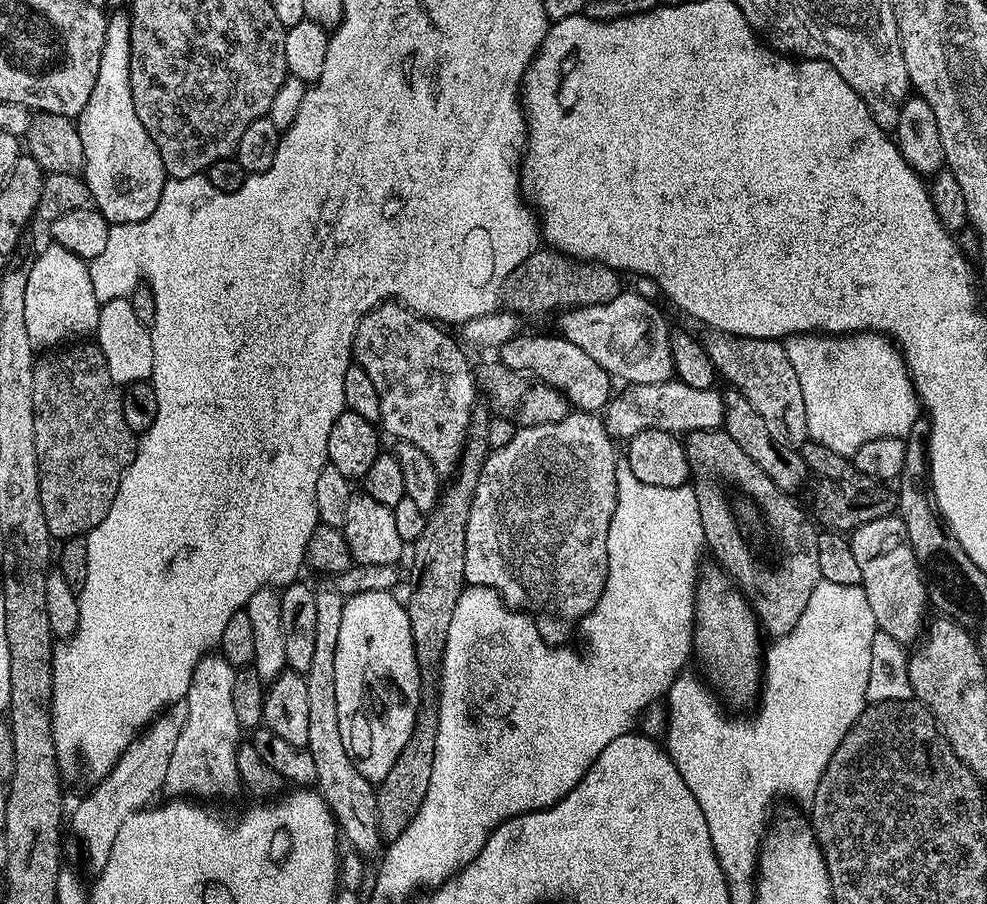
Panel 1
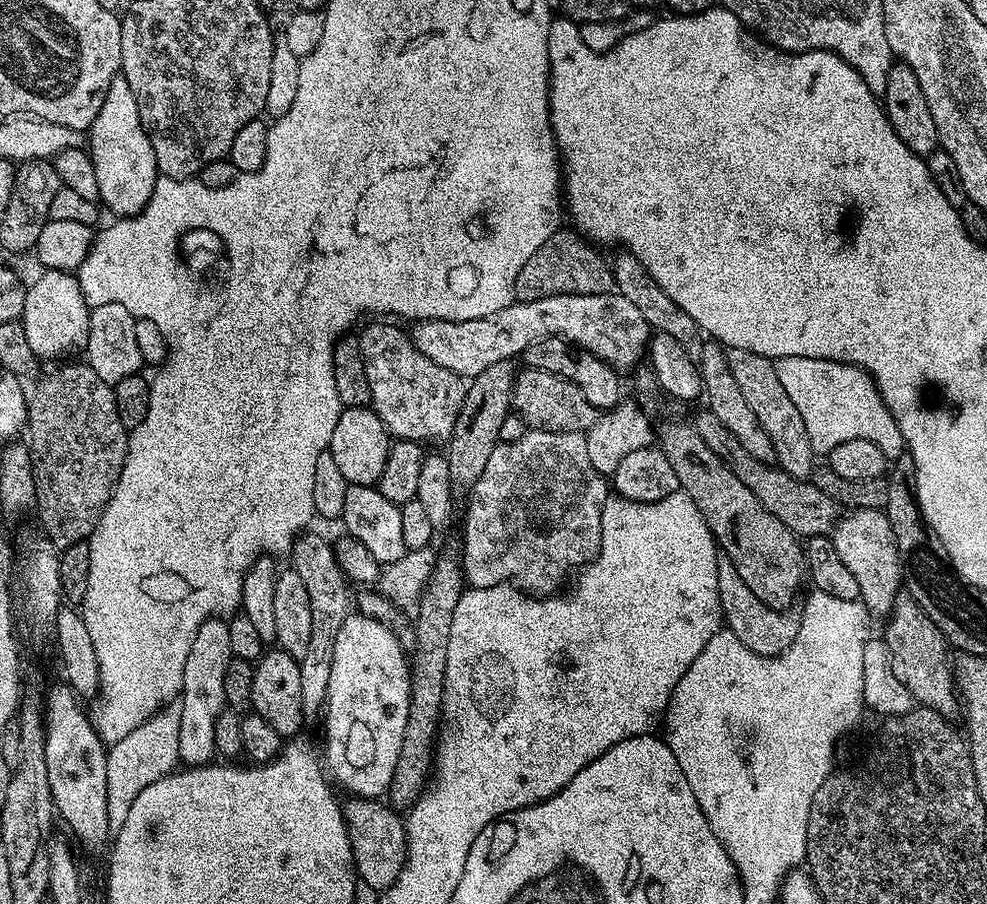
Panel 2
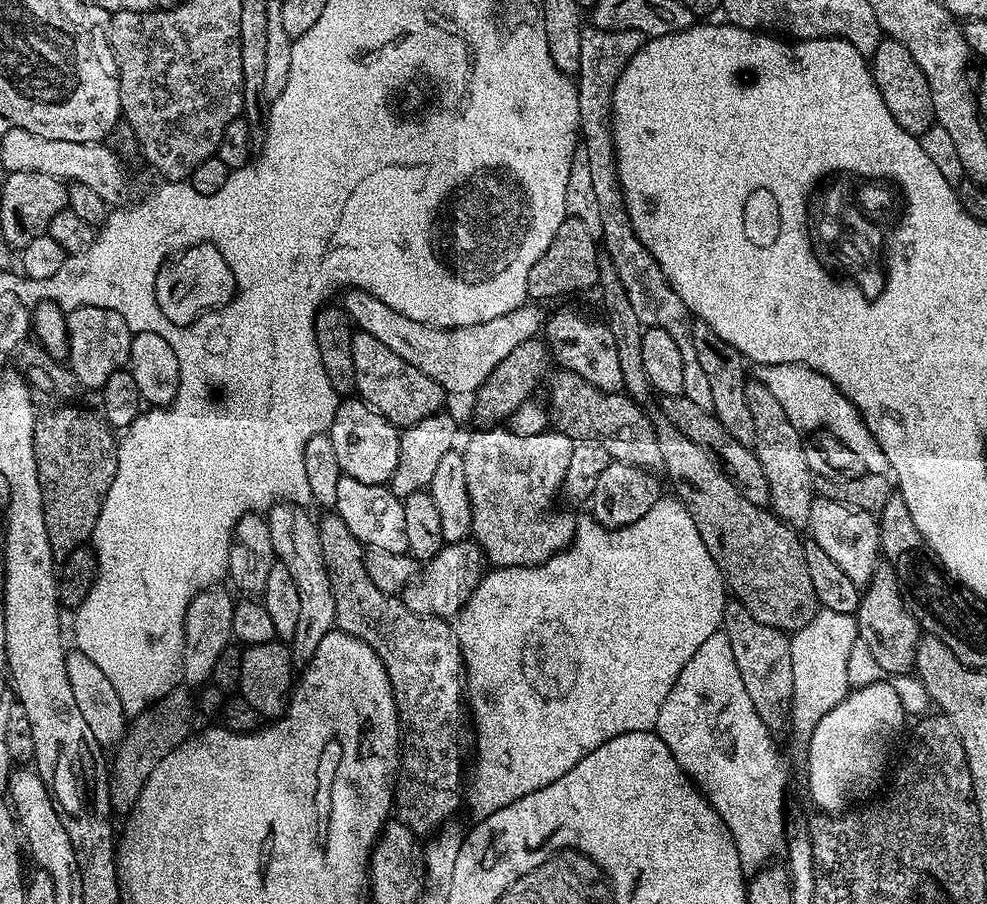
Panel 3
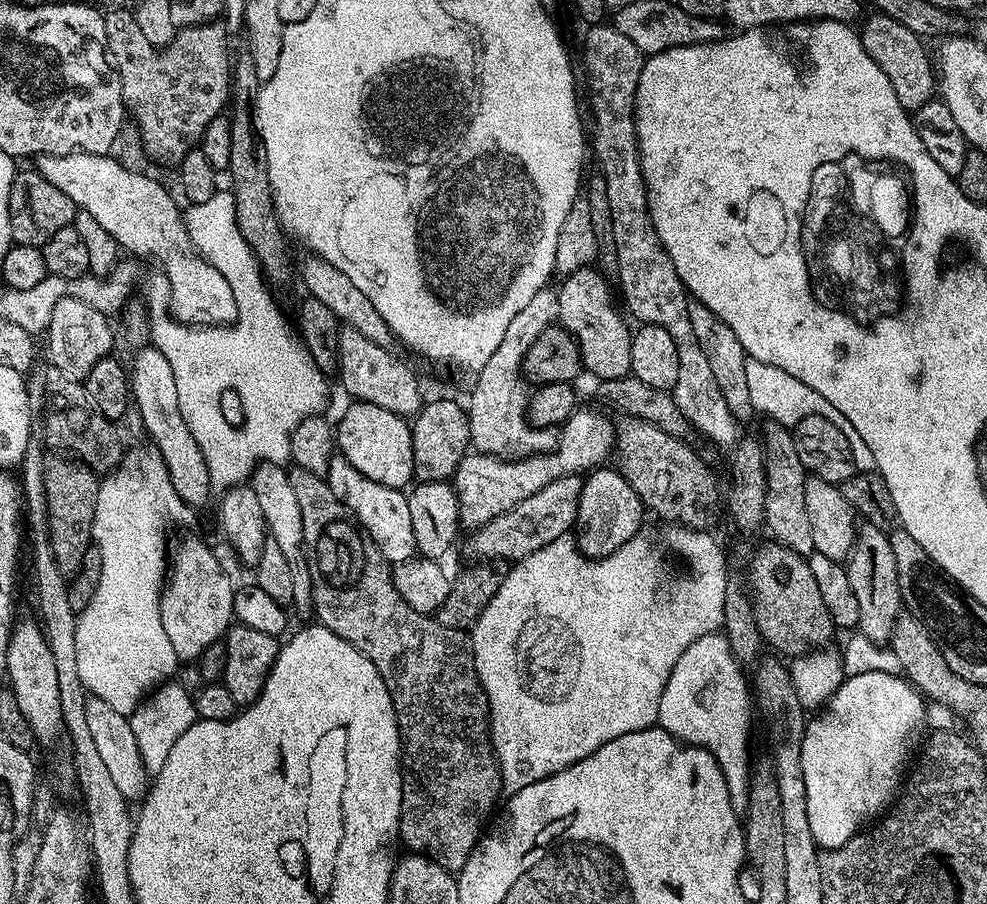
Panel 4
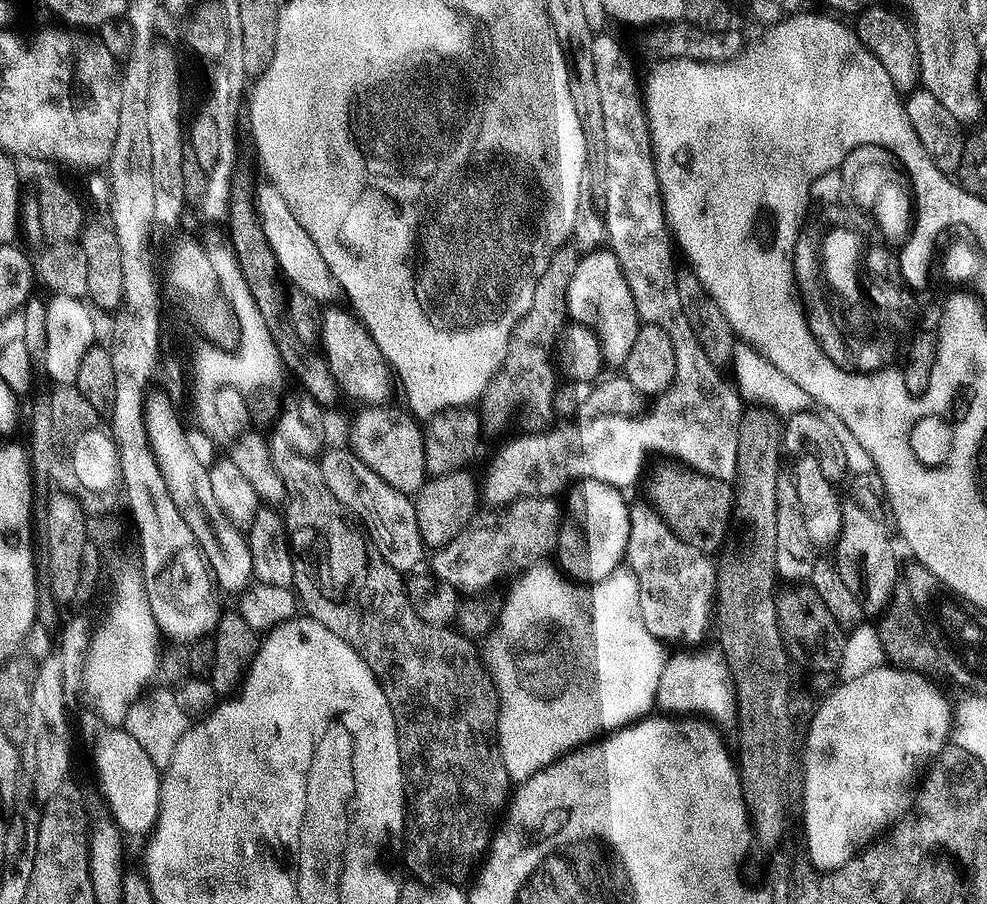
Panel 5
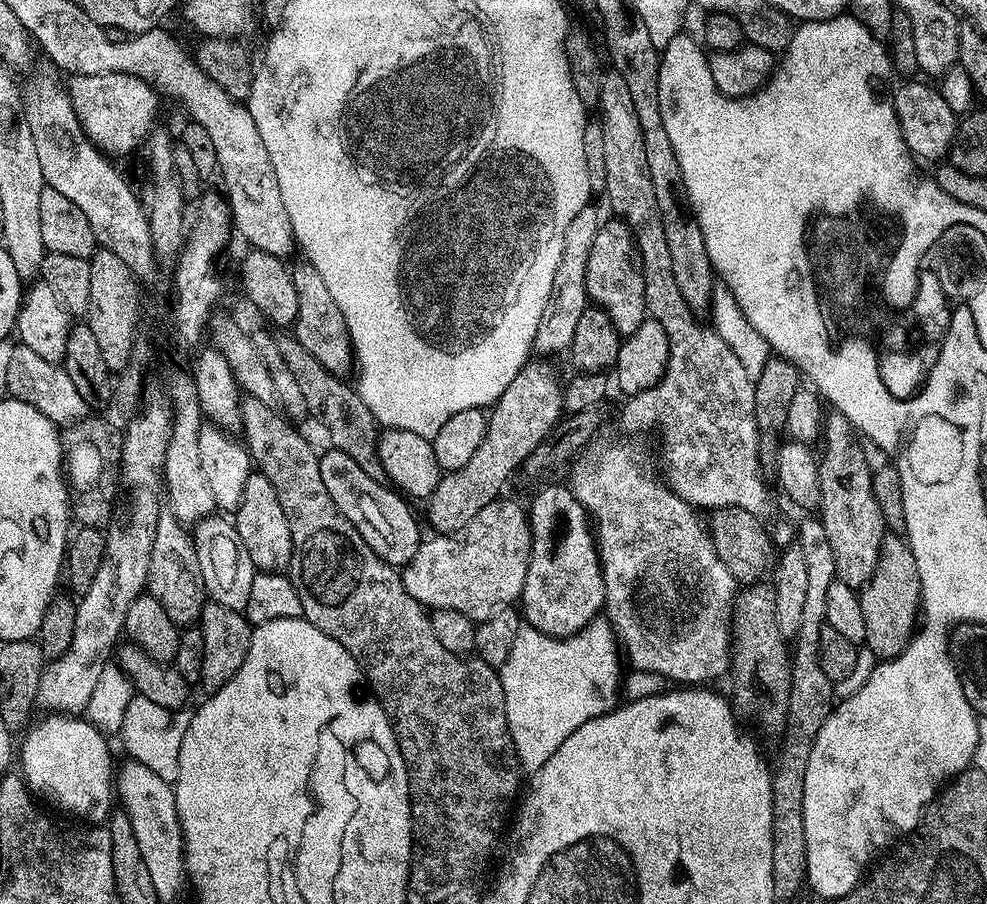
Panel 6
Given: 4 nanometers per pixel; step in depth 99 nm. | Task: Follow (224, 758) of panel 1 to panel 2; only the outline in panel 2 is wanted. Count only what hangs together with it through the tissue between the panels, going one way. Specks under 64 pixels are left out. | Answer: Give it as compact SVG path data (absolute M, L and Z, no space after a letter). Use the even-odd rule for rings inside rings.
M213 618L201 620L194 634L194 646L186 657L186 670L182 670L182 686L178 702L182 706L182 726L178 730L178 754L188 766L209 763L217 755L215 746L215 723L226 705L226 666L233 659L230 650L228 620Z

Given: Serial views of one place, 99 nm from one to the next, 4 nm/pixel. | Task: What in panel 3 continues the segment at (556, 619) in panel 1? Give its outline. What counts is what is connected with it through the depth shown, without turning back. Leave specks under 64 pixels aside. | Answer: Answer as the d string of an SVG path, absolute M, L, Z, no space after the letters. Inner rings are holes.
M492 426L487 430L476 430L468 440L468 445L462 448L464 458L464 469L466 470L466 486L470 494L470 506L472 507L472 531L471 539L476 541L476 545L484 551L484 559L492 568L509 568L510 566L526 566L531 564L541 564L546 562L551 556L556 556L564 551L573 540L576 539L576 516L568 512L555 512L552 503L556 500L556 495L561 495L566 478L566 470L570 467L570 454L572 453L574 442L566 434L555 430L549 430L542 434L534 434L534 438L518 438L518 434L509 432L507 427Z

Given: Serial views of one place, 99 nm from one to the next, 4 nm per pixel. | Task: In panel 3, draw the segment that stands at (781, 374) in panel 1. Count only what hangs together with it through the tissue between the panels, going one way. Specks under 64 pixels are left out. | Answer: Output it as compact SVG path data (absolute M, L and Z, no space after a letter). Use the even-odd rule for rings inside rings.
M749 379L746 386L746 402L750 406L750 414L754 417L754 434L756 435L754 451L758 462L762 462L762 474L766 474L771 511L775 512L776 517L784 523L791 524L797 530L803 529L810 518L810 506L814 499L814 477L810 466L806 466L805 437L800 429L794 426L794 422L786 418L786 410L782 410L778 398L774 398L774 394L770 394L770 390L766 390L766 386L762 386L760 380Z

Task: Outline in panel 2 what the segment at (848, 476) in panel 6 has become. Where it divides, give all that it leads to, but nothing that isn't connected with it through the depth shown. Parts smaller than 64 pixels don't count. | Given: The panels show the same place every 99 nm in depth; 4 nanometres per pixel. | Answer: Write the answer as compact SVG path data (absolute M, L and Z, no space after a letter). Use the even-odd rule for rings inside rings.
M907 594L896 597L891 612L886 617L888 625L884 628L882 639L888 647L890 670L894 670L894 678L910 690L917 705L929 708L938 714L952 718L962 708L962 700L956 690L956 682L952 675L950 663L950 645L944 636L930 622L926 610L914 602L914 598Z

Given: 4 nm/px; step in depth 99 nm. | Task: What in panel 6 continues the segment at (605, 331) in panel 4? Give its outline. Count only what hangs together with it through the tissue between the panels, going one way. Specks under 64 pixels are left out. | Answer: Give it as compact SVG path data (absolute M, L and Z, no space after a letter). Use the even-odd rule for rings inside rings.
M611 219L601 223L598 235L594 237L594 246L590 246L590 258L586 261L586 290L589 301L610 314L610 322L614 322L621 337L625 337L634 334L648 316L646 282L642 274L642 258L630 226L626 226L622 219Z

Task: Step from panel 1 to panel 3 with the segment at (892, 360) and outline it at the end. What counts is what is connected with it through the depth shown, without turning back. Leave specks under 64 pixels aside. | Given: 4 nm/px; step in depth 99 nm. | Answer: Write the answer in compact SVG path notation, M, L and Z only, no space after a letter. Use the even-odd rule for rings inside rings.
M761 364L755 371L755 379L760 380L762 386L774 394L774 398L778 398L782 410L786 410L786 418L790 418L790 422L794 422L801 433L811 434L821 430L833 432L839 440L846 442L846 446L850 446L850 450L854 450L854 454L858 454L866 472L889 475L888 459L882 452L882 446L878 446L874 434L860 417L860 411L837 390L830 378L801 364Z

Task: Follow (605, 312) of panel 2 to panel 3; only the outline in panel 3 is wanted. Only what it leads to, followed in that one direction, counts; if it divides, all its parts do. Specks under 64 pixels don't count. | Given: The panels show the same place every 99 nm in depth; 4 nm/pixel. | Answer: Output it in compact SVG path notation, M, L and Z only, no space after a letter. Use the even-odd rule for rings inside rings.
M350 288L343 293L342 307L348 313L353 325L366 334L374 334L382 346L390 346L398 358L406 358L410 366L418 366L422 374L434 378L444 388L445 393L456 396L475 394L490 378L490 370L510 354L522 342L537 339L541 335L545 313L540 313L535 303L525 302L518 310L510 310L502 318L492 318L490 322L478 322L474 326L461 328L432 328L422 322L414 322L414 318L406 318L398 314L386 302L374 298L361 288Z

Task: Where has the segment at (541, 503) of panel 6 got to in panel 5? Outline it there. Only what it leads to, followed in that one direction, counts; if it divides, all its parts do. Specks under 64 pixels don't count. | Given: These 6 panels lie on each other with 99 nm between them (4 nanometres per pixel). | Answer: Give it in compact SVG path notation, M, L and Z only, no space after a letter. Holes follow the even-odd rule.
M582 480L567 489L568 501L562 504L562 523L554 543L555 563L565 577L584 586L609 579L624 560L624 545L630 527L621 489L597 480Z

